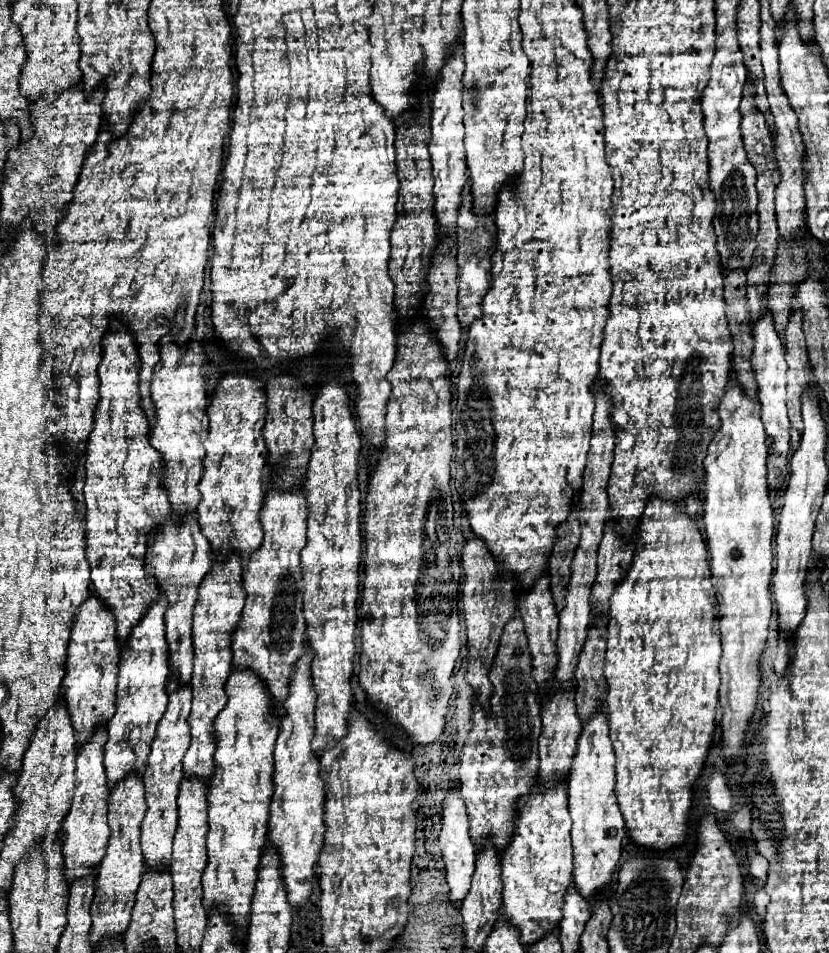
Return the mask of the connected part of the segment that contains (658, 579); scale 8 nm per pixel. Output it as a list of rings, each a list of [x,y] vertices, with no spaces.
[[[652,497],[644,509],[644,515],[640,519],[640,531],[638,531],[638,543],[632,567],[626,575],[626,579],[614,589],[612,601],[610,601],[610,623],[608,623],[608,653],[606,653],[606,681],[608,681],[608,693],[606,693],[606,711],[608,711],[608,727],[610,727],[610,739],[616,753],[616,797],[620,811],[626,821],[626,829],[630,839],[638,847],[646,849],[660,849],[668,851],[676,845],[682,845],[686,841],[686,829],[688,829],[688,815],[692,807],[692,787],[704,767],[708,747],[716,729],[716,705],[718,705],[718,685],[720,685],[720,673],[718,673],[718,661],[722,655],[720,647],[720,629],[718,629],[718,617],[714,615],[716,609],[716,597],[712,589],[710,579],[710,565],[708,565],[708,549],[706,543],[696,527],[696,519],[690,519],[682,507],[662,501],[658,497]]]

